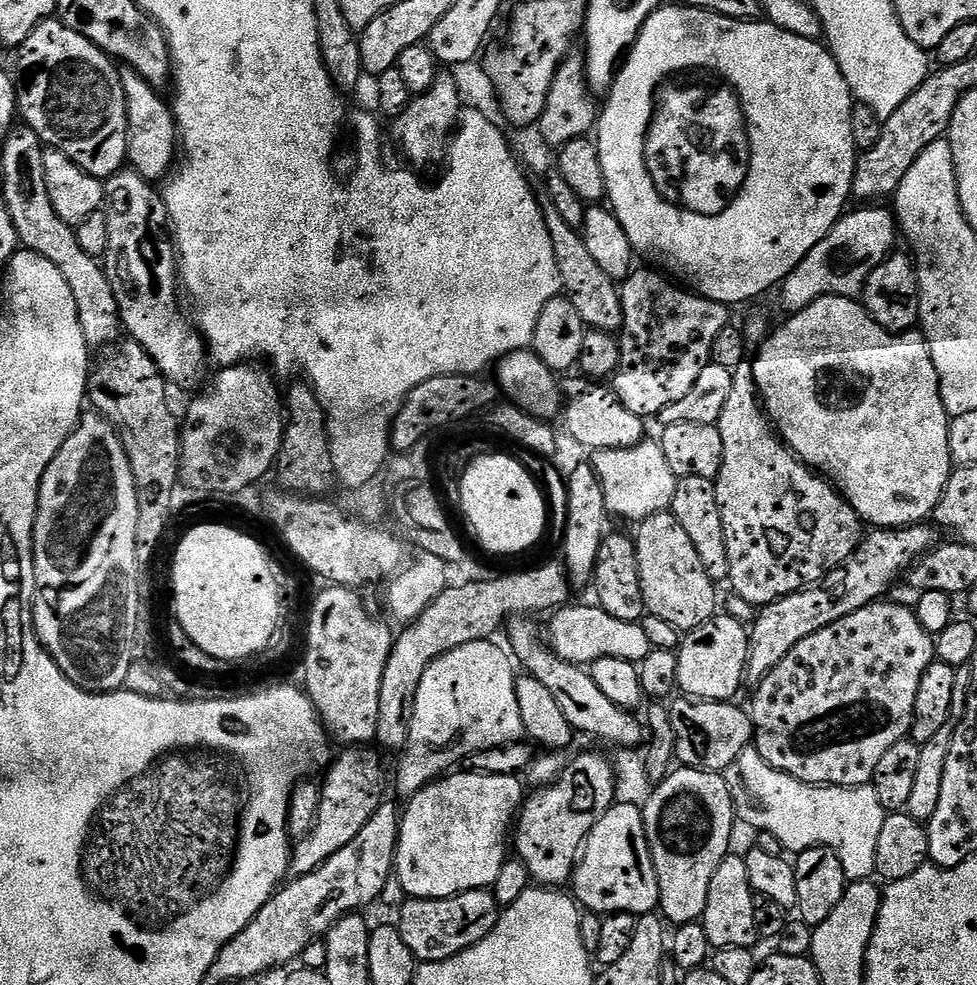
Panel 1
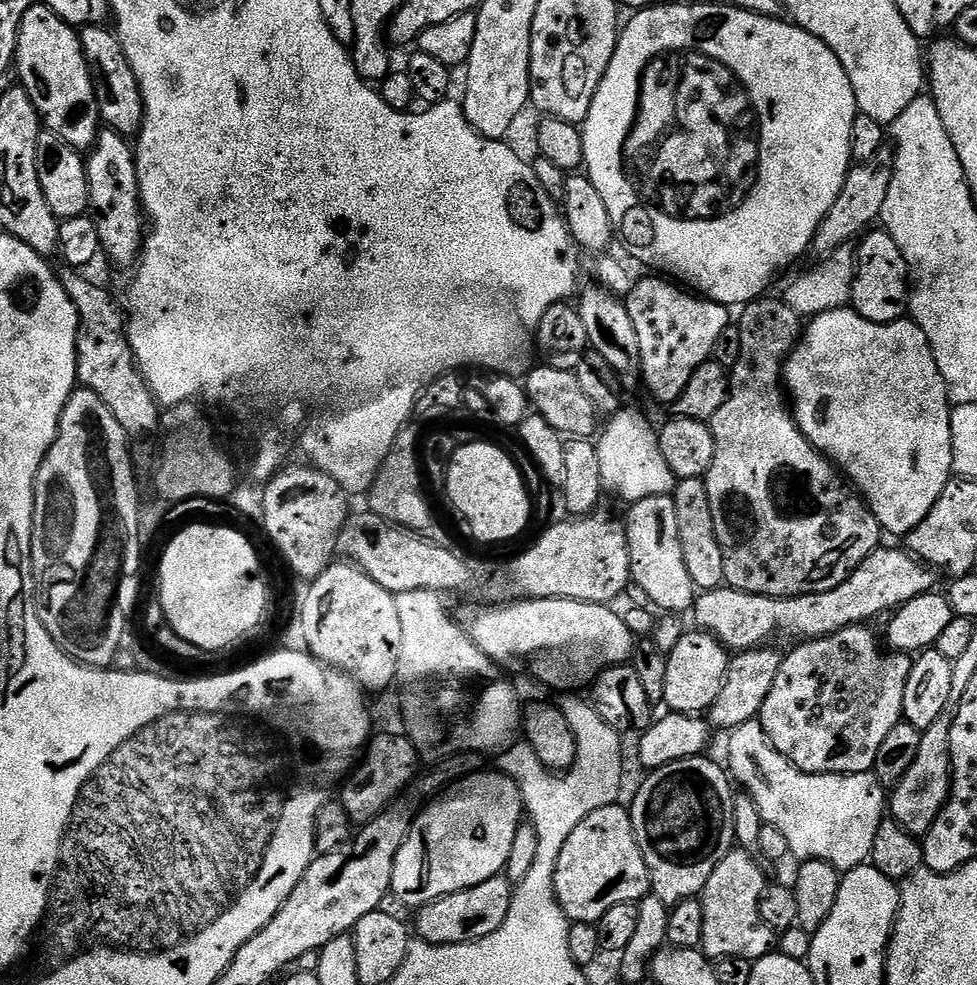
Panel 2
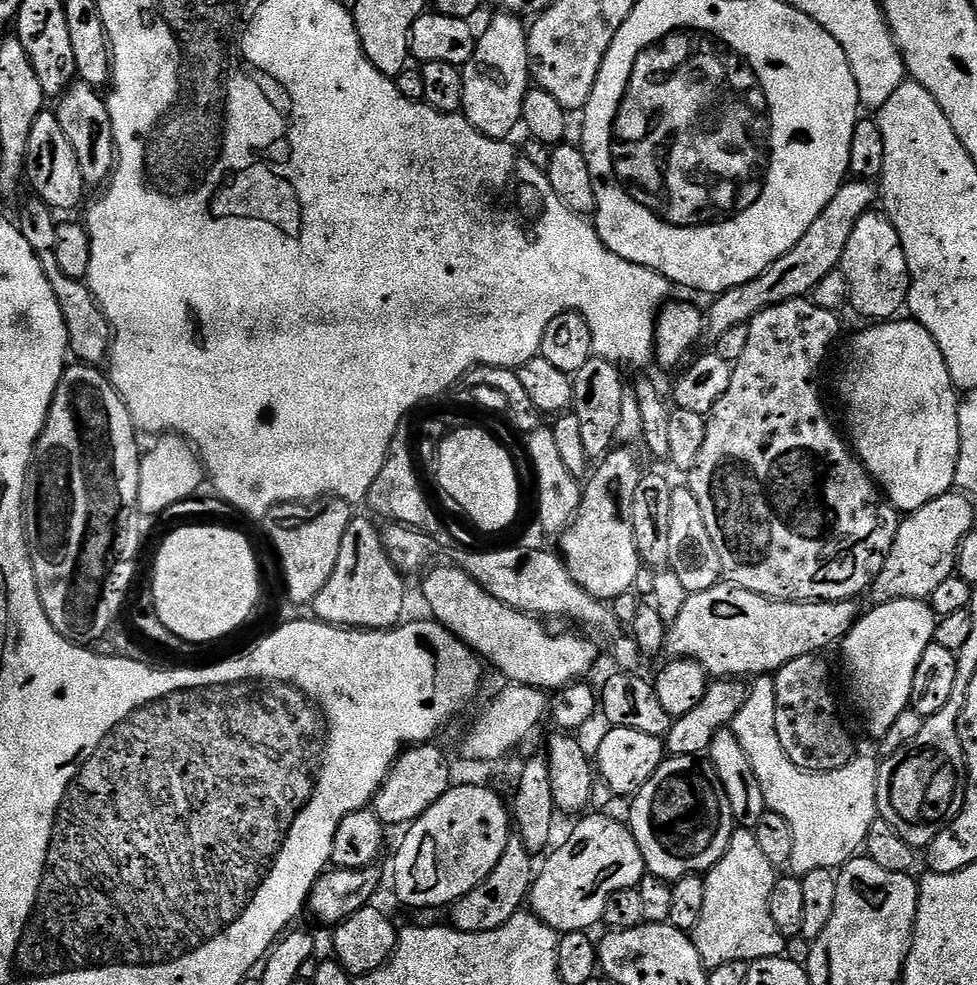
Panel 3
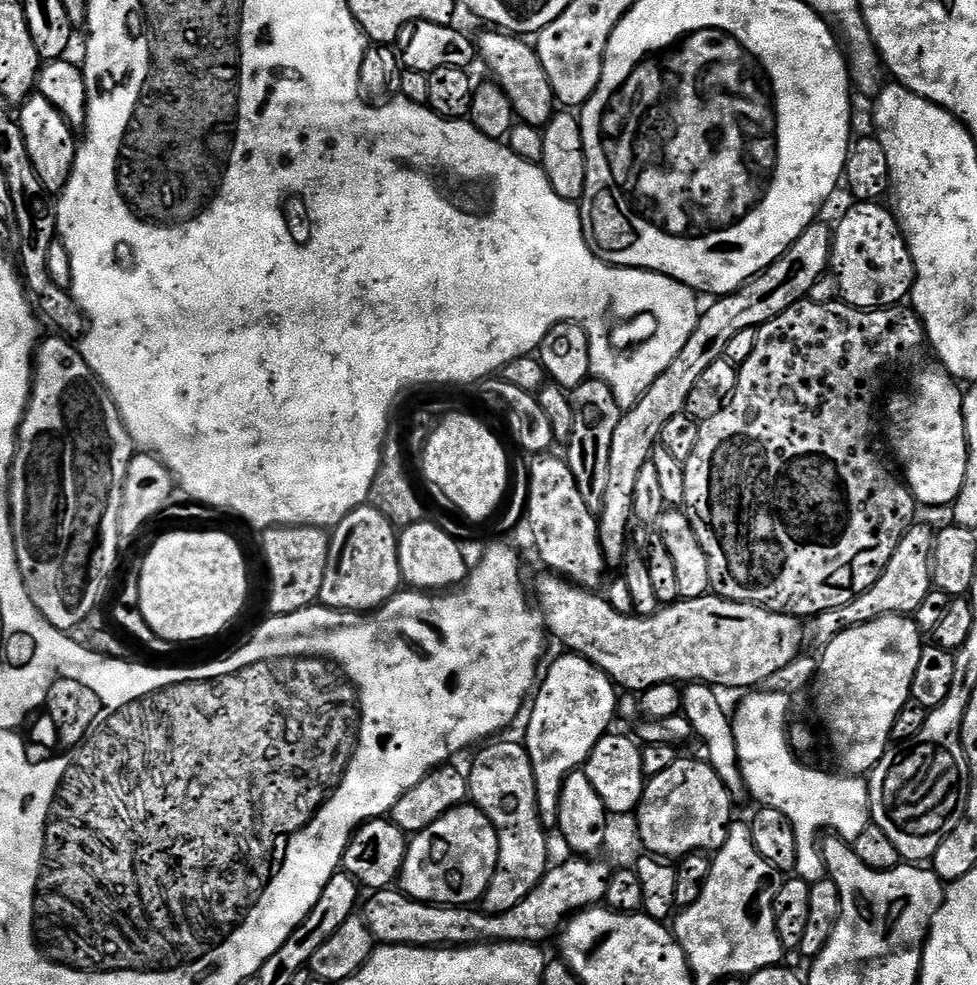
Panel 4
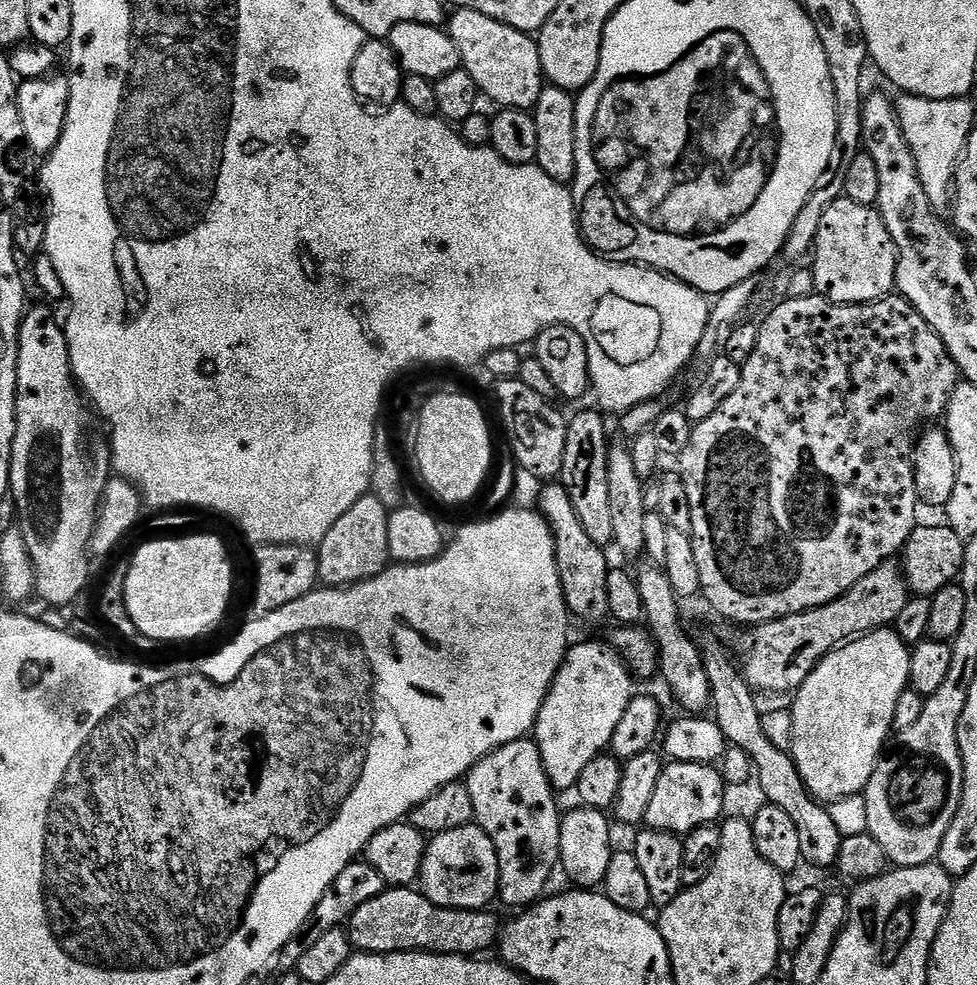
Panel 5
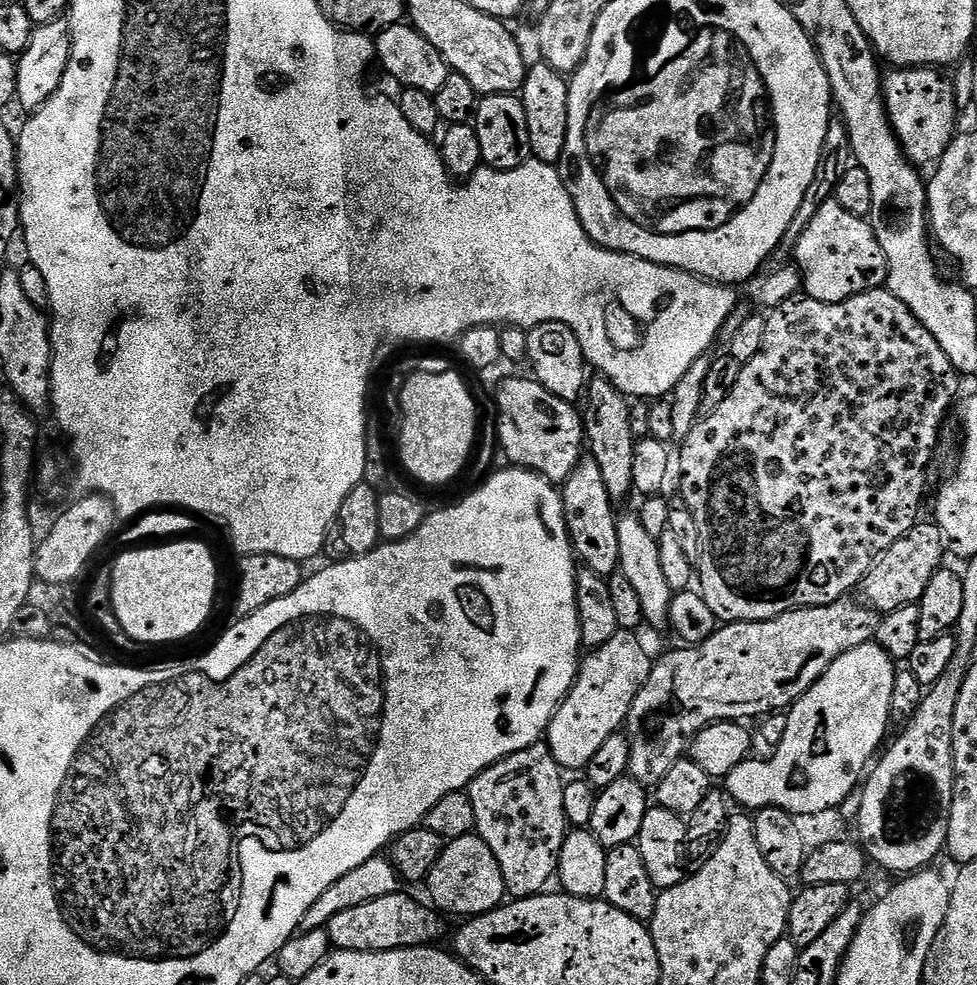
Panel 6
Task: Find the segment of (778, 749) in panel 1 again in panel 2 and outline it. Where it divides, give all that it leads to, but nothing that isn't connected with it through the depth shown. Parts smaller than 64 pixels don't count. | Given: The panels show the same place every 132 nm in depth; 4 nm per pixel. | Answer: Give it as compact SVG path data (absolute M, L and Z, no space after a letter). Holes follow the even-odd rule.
M851 624L829 636L805 639L797 643L800 645L789 656L787 653L781 659L778 678L774 678L774 686L770 686L770 694L766 694L766 702L760 711L758 724L764 735L767 736L768 742L774 745L798 770L810 772L813 776L849 776L859 772L872 772L875 769L878 749L882 747L883 740L890 735L890 730L894 730L894 726L898 726L904 720L904 695L906 694L906 682L910 678L913 657L907 652L889 650L882 640L882 645L880 645L879 638L868 628L871 627L864 624Z

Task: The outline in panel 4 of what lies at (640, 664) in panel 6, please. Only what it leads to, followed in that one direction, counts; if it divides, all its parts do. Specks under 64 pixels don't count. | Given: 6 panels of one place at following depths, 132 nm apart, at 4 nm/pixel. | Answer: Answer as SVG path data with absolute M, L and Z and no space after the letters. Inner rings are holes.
M563 655L549 666L545 676L543 673L531 701L528 729L522 735L524 749L530 754L530 766L534 766L538 814L548 830L558 825L562 786L569 772L583 769L588 755L601 738L609 735L608 727L618 716L618 689L608 675L586 658Z

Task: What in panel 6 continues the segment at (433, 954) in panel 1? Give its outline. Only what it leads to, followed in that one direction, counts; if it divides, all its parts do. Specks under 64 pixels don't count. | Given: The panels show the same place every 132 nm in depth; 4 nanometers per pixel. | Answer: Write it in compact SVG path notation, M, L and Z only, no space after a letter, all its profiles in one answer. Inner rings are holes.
M537 742L492 764L466 789L474 802L475 835L484 837L494 850L509 897L543 893L557 875L564 837L570 831L564 809L565 783L565 773L547 743Z

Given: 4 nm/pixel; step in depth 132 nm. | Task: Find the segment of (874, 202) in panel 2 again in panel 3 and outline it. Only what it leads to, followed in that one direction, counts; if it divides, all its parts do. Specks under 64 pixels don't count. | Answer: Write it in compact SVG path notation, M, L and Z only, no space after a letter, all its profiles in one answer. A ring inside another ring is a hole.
M855 178L845 182L838 190L838 194L834 194L826 210L822 210L814 226L810 226L810 230L802 234L800 241L785 256L778 258L778 262L774 262L758 278L742 286L734 286L711 301L712 309L709 307L706 312L707 335L712 338L721 336L734 326L748 324L752 317L772 304L781 304L811 294L818 286L818 282L822 282L822 278L826 278L841 267L846 242L850 242L850 234L854 234L858 218L873 211L875 204L872 203L875 200L877 203L878 188L875 183Z

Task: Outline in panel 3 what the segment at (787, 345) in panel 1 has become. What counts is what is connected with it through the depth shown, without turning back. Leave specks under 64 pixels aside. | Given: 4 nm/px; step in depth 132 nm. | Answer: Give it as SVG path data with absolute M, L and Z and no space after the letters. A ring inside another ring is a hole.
M893 318L887 322L876 322L868 326L865 332L858 333L848 344L848 361L844 364L844 377L840 380L840 392L844 395L845 402L848 403L848 428L852 431L850 440L854 445L855 455L860 457L860 463L872 475L880 491L884 493L888 503L896 509L897 513L913 512L926 506L926 502L953 491L956 482L956 463L960 453L958 414L960 413L961 401L956 400L958 389L950 378L950 370L942 358L942 350L938 350L938 344L934 342L930 330L926 330L918 321L911 318Z

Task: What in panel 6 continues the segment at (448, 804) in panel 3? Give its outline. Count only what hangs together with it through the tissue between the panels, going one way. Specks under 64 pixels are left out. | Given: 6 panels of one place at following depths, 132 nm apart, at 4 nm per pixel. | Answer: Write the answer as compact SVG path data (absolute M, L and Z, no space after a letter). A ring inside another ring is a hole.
M475 834L445 843L443 854L428 875L426 887L432 895L431 903L441 913L453 912L459 918L493 912L506 900L504 875L498 866L498 858L494 858L494 850L490 850L484 837Z

